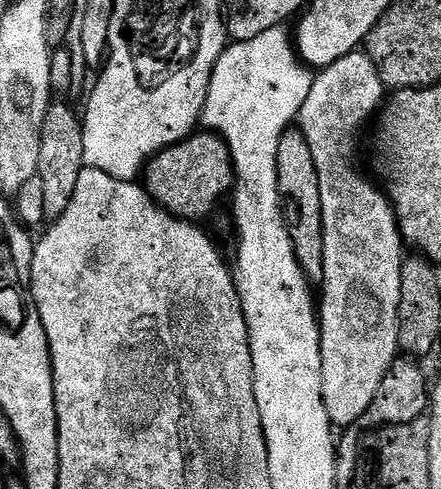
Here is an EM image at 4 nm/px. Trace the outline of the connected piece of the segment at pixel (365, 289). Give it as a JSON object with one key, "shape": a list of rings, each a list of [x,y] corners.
{"shape":[[[356,52],[337,60],[331,66],[324,66],[314,75],[309,92],[309,100],[301,108],[297,122],[301,127],[303,135],[309,140],[309,148],[313,151],[313,162],[317,164],[317,178],[321,184],[321,206],[323,212],[323,235],[325,236],[325,264],[323,265],[323,298],[321,294],[321,356],[323,357],[323,399],[327,408],[327,417],[335,428],[351,428],[365,416],[369,404],[373,404],[373,396],[381,388],[385,376],[391,371],[391,365],[395,359],[400,357],[399,349],[399,313],[401,312],[401,282],[403,280],[403,264],[405,253],[405,239],[403,232],[399,228],[399,217],[395,214],[395,207],[391,199],[378,185],[374,186],[365,175],[359,171],[359,162],[355,159],[355,153],[359,150],[359,133],[363,130],[363,125],[367,121],[374,119],[380,113],[381,107],[385,102],[385,83],[379,68],[379,63],[366,52]]]}

